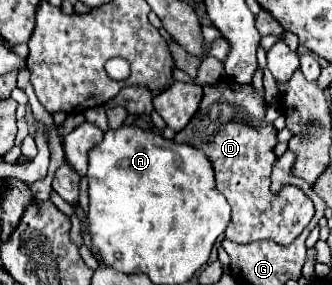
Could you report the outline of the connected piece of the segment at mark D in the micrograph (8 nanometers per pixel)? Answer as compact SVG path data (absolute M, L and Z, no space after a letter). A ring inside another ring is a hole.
M220 79L214 85L204 85L204 99L192 121L176 133L174 141L188 143L204 151L216 171L218 189L232 207L232 219L226 227L226 239L234 243L252 243L272 239L280 245L292 243L314 217L312 201L296 187L290 187L290 201L276 201L270 193L270 171L276 161L274 145L276 129L264 121L264 99L256 97L250 85L236 85L232 79ZM218 109L234 109L244 119L230 119L222 123Z

